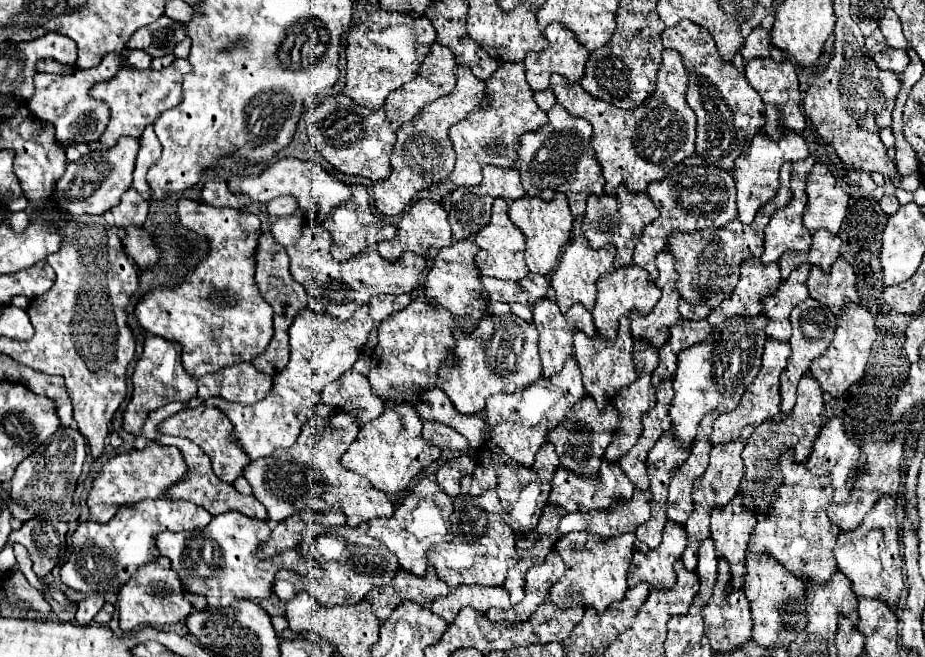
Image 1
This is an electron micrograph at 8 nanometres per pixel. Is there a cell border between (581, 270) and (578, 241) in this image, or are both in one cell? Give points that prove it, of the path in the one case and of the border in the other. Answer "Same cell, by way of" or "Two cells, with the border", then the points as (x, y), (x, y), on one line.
Same cell, by way of (578, 256)

